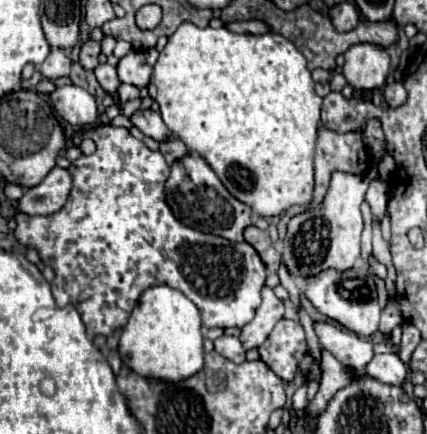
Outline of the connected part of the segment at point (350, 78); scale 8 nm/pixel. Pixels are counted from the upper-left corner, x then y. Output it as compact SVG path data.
M356 44L344 54L344 78L356 90L380 88L390 72L390 56L374 44Z

